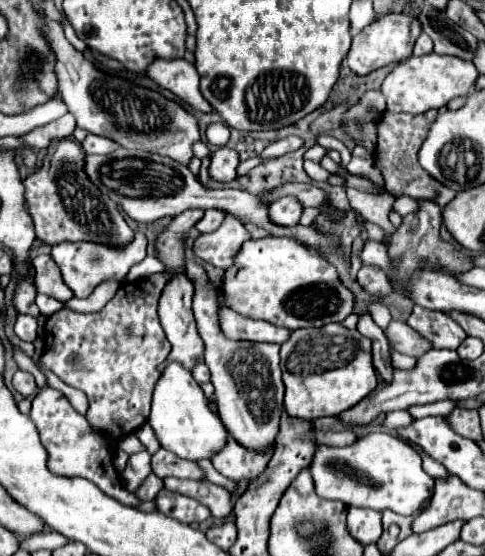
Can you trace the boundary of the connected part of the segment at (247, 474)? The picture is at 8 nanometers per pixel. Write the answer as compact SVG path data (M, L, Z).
M230 434L226 440L226 448L222 448L222 452L214 452L214 456L210 458L214 468L230 478L230 480L240 480L240 478L248 478L254 480L268 464L268 460L272 458L274 446L270 446L266 452L250 452L248 448L242 448L242 444L238 444Z

